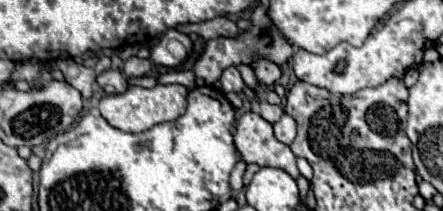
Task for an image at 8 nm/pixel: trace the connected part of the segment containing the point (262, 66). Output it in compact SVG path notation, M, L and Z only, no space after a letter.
M266 59L256 61L256 63L252 65L252 69L254 69L254 73L256 73L258 81L266 83L268 87L272 87L272 85L278 81L278 77L282 75L282 73L280 73L280 67L276 67L276 63L266 61Z

